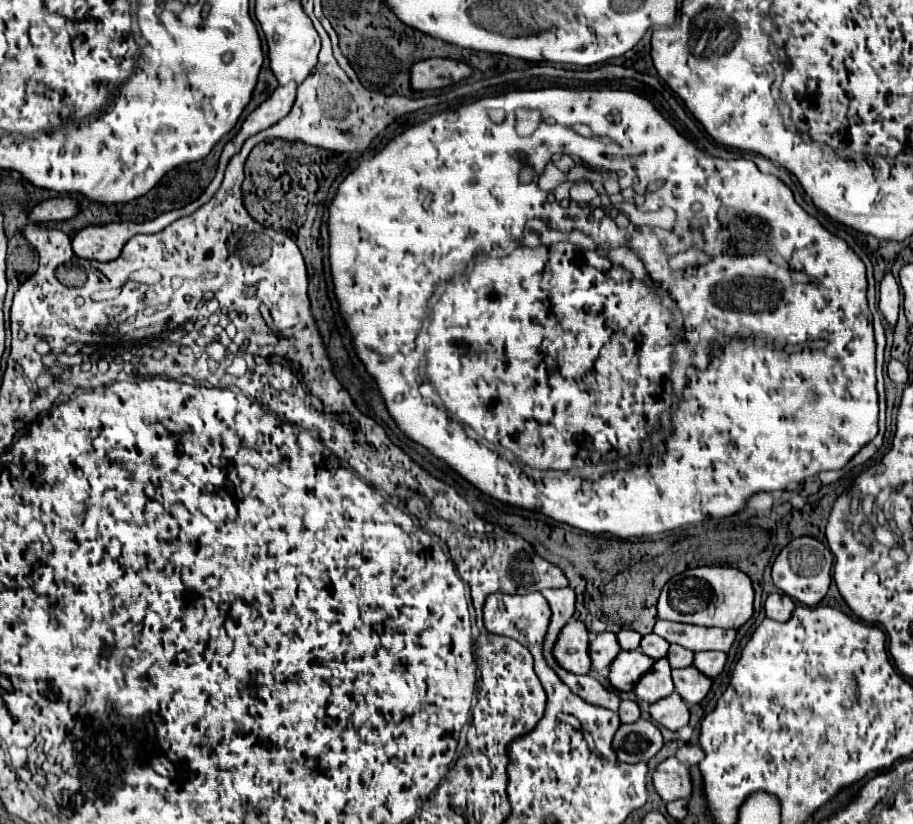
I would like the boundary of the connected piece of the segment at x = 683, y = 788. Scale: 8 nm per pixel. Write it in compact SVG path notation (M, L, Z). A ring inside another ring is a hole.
M670 756L656 766L652 784L664 802L690 798L690 792L692 792L688 766L684 766L682 762L676 762L676 756Z

